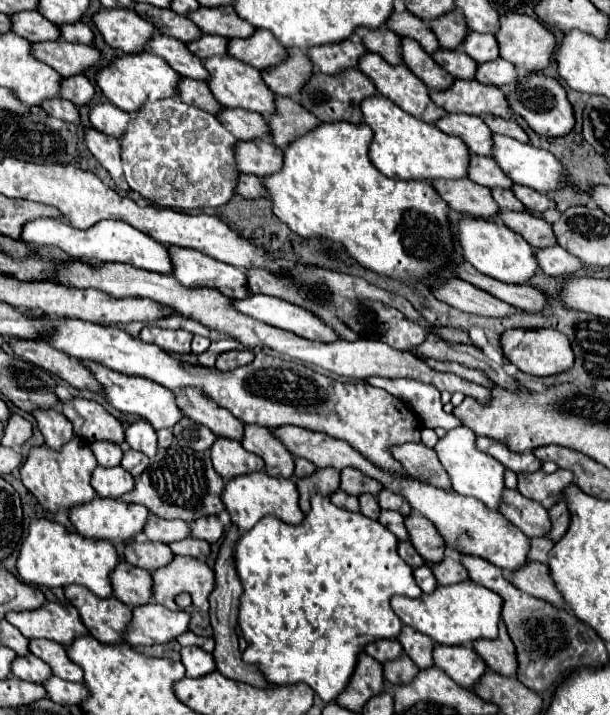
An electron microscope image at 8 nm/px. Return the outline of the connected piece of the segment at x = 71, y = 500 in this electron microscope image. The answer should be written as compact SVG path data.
M72 436L72 440L66 442L60 450L52 450L46 444L30 448L28 458L20 468L20 478L24 486L38 498L44 510L48 512L58 512L58 508L70 510L72 506L90 502L96 496L94 488L90 486L90 474L98 466L98 462L90 446L86 444L88 442L84 442L82 438Z

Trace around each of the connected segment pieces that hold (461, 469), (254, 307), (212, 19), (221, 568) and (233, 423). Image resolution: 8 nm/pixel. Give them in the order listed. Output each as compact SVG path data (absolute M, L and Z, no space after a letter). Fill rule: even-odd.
M454 428L454 430L446 432L436 442L434 452L438 454L442 466L452 482L452 488L458 494L474 496L474 498L482 500L490 510L498 510L500 496L504 490L504 466L490 454L484 454L476 448L476 434L470 428Z
M252 294L244 300L234 300L234 306L242 310L244 314L262 320L270 326L294 332L296 336L316 340L316 342L334 342L340 340L340 336L330 328L324 320L314 316L312 312L294 306L286 300L266 296L266 294Z
M218 6L218 8L198 8L188 12L188 18L204 32L204 34L218 34L224 38L246 38L254 32L250 22L236 16L232 6Z
M234 526L232 532L224 538L224 544L220 548L220 554L218 554L218 560L216 560L216 566L214 566L214 572L216 572L216 588L212 590L210 594L210 620L212 620L212 628L214 628L214 640L216 640L216 648L212 652L214 656L214 662L216 662L216 670L222 672L226 678L232 678L232 680L238 680L238 682L246 682L250 686L256 686L256 688L266 688L270 686L264 676L258 672L256 666L252 664L246 664L240 656L240 650L238 650L238 636L236 636L236 626L238 626L238 602L240 602L240 594L242 594L242 586L240 586L240 580L238 580L238 574L236 574L236 568L234 568L234 544L238 540L240 532L238 528Z
M178 390L176 398L184 416L208 426L216 436L242 440L244 424L238 422L238 418L234 418L226 408L218 406L208 394L202 394L202 390Z

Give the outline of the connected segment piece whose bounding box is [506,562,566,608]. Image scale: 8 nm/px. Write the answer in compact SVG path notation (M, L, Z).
M526 562L518 572L506 572L506 580L514 582L514 586L522 588L530 596L538 596L558 608L566 608L566 602L558 594L554 582L550 580L550 572L546 564L540 562Z

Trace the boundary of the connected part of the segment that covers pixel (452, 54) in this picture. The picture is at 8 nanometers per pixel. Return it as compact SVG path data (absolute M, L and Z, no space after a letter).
M462 48L458 50L436 50L432 54L434 62L440 64L448 74L452 74L454 78L464 78L464 80L472 80L474 72L476 72L476 64L470 56L464 54Z

